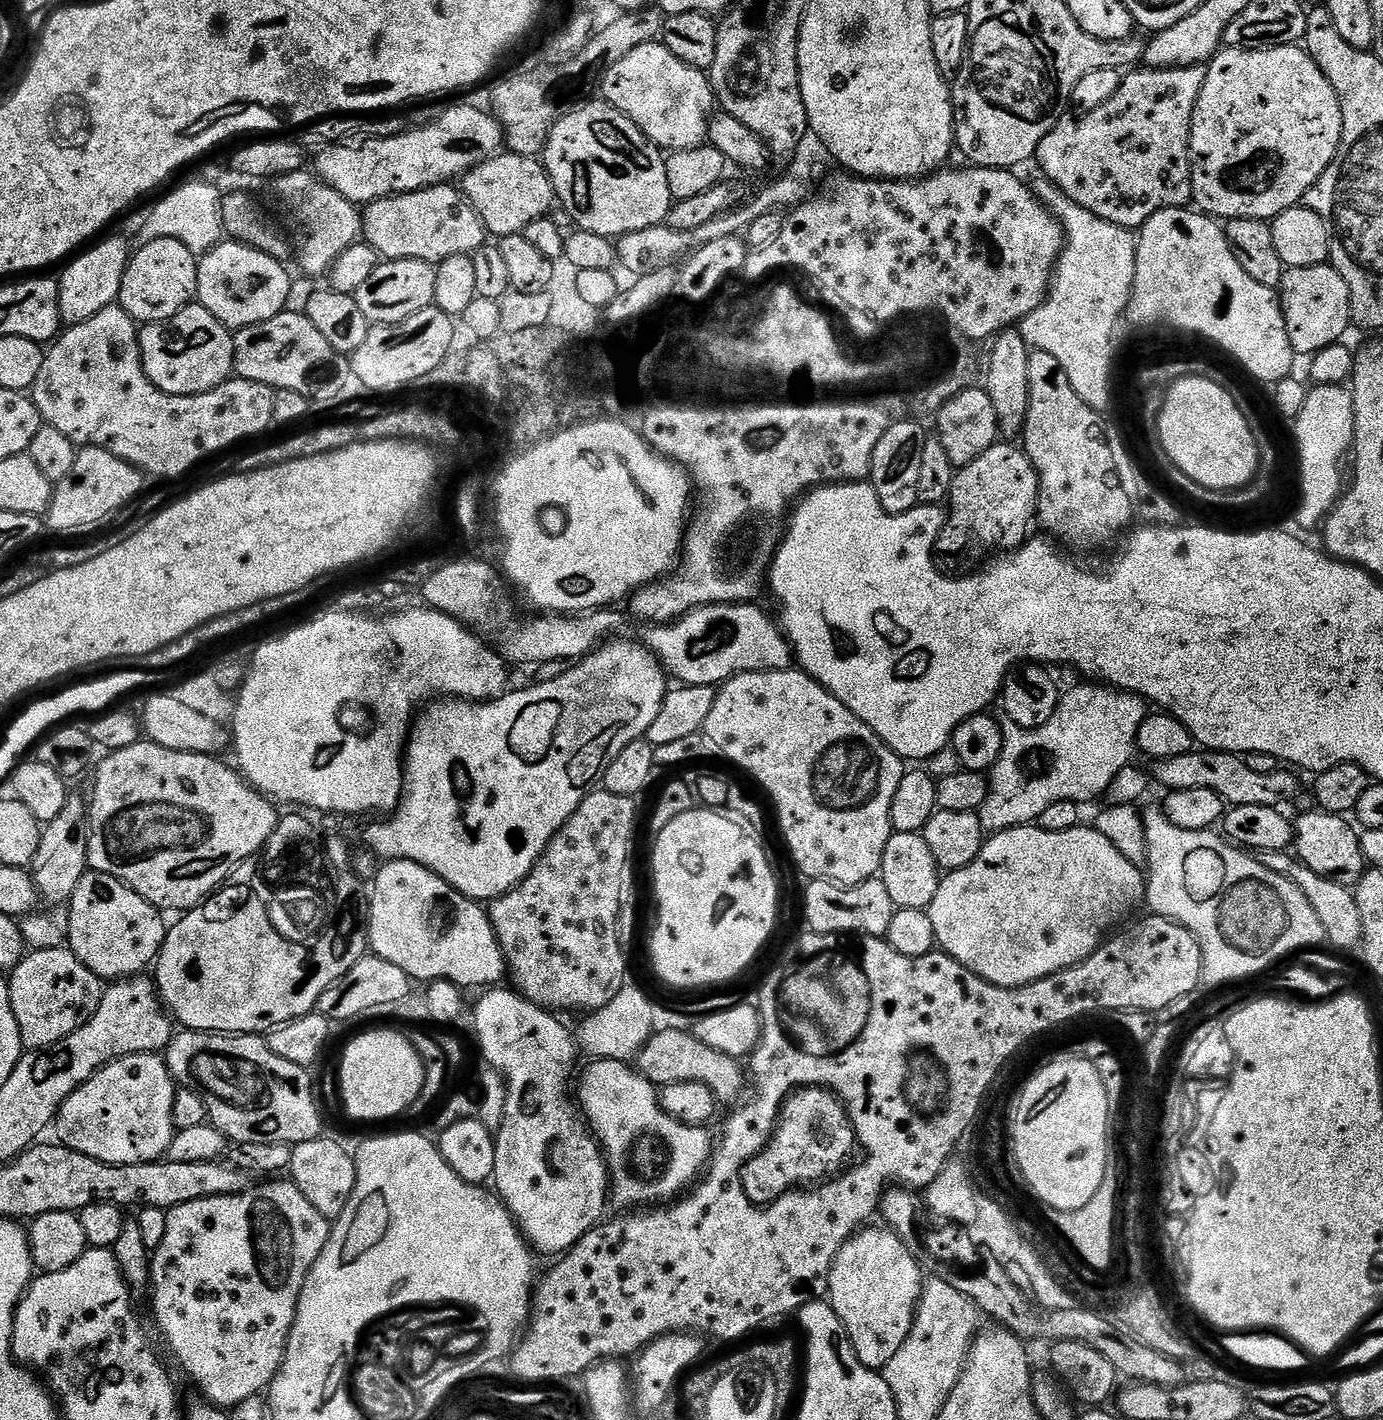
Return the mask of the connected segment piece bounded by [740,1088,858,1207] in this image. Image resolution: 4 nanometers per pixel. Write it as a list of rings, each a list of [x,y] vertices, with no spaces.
[[[795,1089],[781,1105],[780,1117],[767,1146],[743,1166],[740,1172],[743,1192],[756,1207],[767,1207],[792,1189],[837,1175],[851,1163],[849,1160],[857,1148],[844,1103],[832,1090]]]

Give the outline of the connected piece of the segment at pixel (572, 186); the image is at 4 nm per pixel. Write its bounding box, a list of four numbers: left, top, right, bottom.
[542,102,674,238]

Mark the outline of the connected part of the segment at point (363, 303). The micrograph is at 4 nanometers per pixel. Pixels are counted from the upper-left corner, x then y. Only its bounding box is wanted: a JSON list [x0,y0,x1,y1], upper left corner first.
[355,260,436,325]

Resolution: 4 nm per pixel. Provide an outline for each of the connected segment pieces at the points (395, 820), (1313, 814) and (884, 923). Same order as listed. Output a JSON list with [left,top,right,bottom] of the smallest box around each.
[[368,638,670,902],[1294,810,1366,886],[804,878,897,937]]

